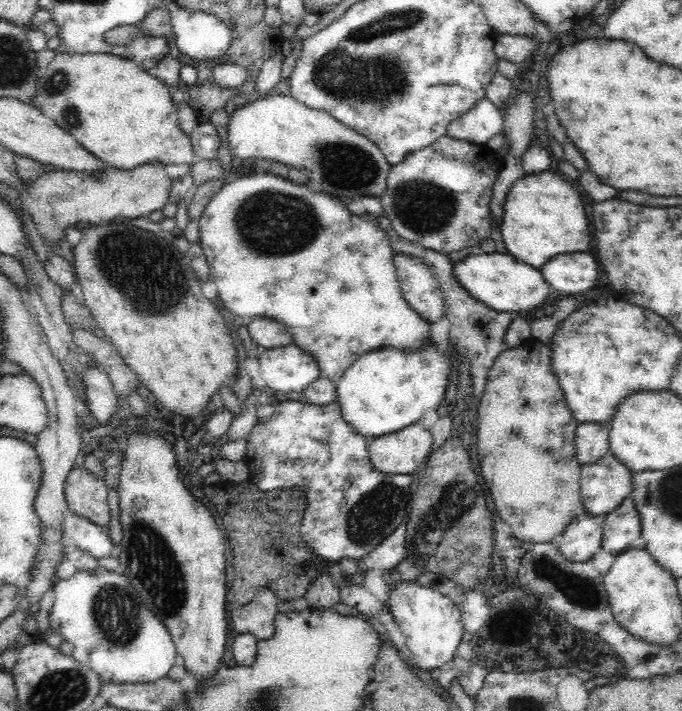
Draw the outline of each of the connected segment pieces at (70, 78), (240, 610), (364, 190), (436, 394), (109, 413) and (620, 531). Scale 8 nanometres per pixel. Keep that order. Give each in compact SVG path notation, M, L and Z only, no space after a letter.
M72 52L55 53L54 58L50 61L50 65L46 68L46 71L42 72L38 77L37 84L37 96L38 106L40 110L50 120L54 121L62 131L72 135L84 149L92 153L94 157L101 161L108 162L110 167L114 167L120 170L130 170L136 168L142 164L148 164L148 162L161 162L162 164L189 164L192 166L197 160L193 146L191 145L191 139L180 130L178 127L178 120L176 119L176 109L172 105L172 99L170 98L169 88L167 85L160 81L158 78L149 76L146 71L139 68L135 62L121 56L104 54L104 53L86 53L78 54Z
M259 585L256 596L248 603L236 604L232 624L236 632L250 633L260 642L274 636L275 616L281 600L268 588Z
M273 92L256 102L237 107L234 114L231 114L227 133L228 148L233 158L252 158L255 156L303 169L306 174L312 172L314 180L316 178L318 178L318 182L326 180L326 194L342 200L342 204L350 204L350 201L355 201L363 196L380 198L386 192L387 180L393 166L386 160L382 149L359 132L348 128L338 120L334 120L326 112L318 112L318 110L312 110L299 103L298 100L292 98L292 95L286 96Z
M431 336L422 344L422 348L416 348L414 352L405 352L405 348L391 346L367 352L353 362L342 378L335 383L342 417L354 427L354 431L366 438L379 438L416 424L424 413L437 410L445 399L448 376L456 373L457 360L455 345L451 344L449 339L447 347L441 348Z
M90 367L83 372L83 383L90 413L94 414L94 419L102 426L108 424L119 408L117 392L111 380L103 369Z
M630 496L604 517L601 543L603 550L616 556L640 544L640 517Z

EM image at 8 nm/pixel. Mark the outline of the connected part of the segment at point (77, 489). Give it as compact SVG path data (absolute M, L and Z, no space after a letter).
M73 467L65 481L67 508L98 526L108 526L110 520L108 493L104 480L99 480L86 467Z

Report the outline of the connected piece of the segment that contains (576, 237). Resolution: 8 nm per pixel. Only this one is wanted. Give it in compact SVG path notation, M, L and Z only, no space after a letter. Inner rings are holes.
M550 171L516 180L514 188L510 188L510 194L506 195L503 218L502 238L509 254L538 270L553 256L587 252L592 241L580 194L567 181ZM512 218L524 220L516 222Z

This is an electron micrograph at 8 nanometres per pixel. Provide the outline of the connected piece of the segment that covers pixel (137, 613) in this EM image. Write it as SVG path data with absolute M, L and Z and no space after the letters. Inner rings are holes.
M98 567L93 571L76 571L70 579L59 580L54 587L54 605L51 607L50 626L54 632L59 632L74 646L71 655L82 666L94 670L104 684L115 683L142 683L148 684L154 680L163 679L174 666L176 649L166 627L148 608L144 608L142 600L136 596L134 588L122 574L106 572ZM124 636L124 644L110 644Z

